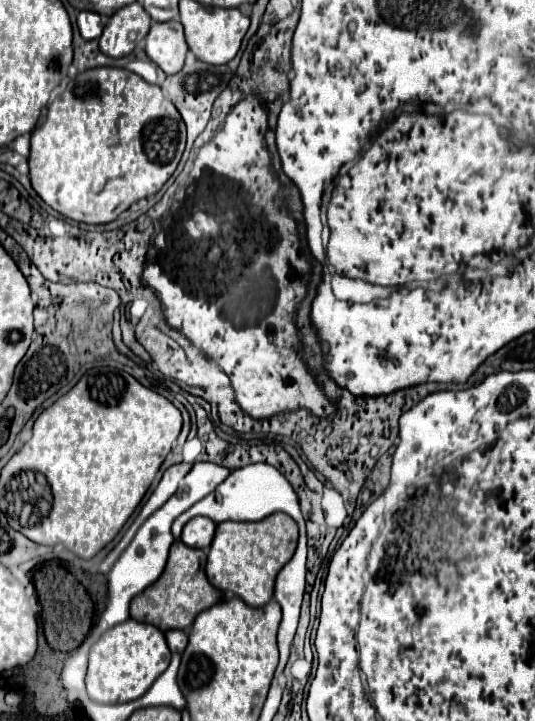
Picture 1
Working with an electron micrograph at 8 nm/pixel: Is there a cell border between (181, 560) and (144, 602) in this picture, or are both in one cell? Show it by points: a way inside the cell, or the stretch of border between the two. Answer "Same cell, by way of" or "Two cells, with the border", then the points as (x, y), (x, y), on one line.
Same cell, by way of (168, 578)

